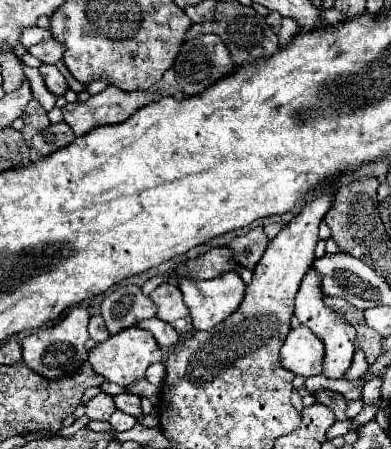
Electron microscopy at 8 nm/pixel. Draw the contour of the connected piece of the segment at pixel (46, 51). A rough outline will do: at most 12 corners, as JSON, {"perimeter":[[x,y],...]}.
{"perimeter":[[58,40],[32,46],[28,52],[44,64],[56,64],[64,56]]}

